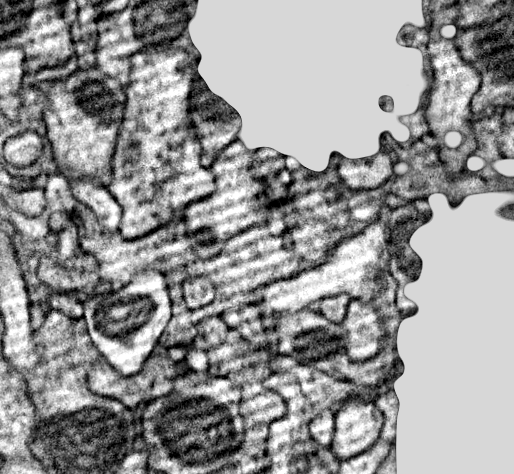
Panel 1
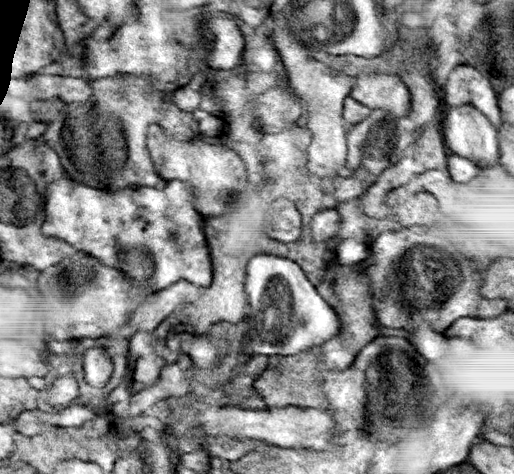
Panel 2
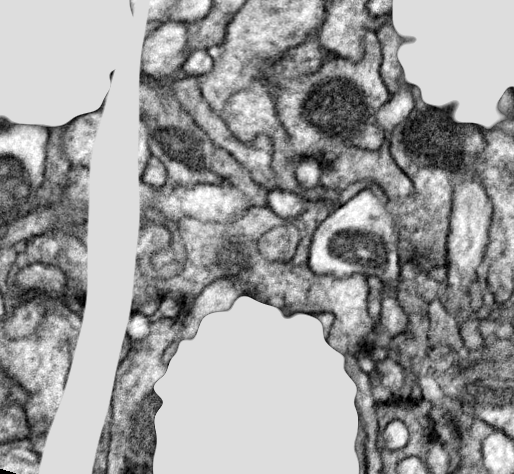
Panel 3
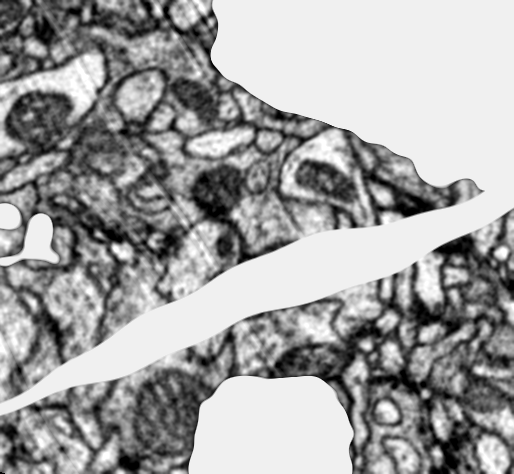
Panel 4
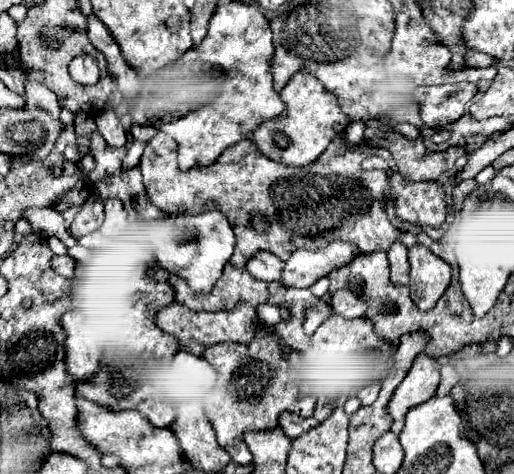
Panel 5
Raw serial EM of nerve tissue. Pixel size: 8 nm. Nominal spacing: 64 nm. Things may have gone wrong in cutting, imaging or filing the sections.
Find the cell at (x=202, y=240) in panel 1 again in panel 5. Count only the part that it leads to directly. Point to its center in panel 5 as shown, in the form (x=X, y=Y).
(x=313, y=117)

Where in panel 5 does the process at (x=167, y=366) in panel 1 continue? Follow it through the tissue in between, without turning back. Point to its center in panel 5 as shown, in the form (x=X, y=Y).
(x=197, y=331)

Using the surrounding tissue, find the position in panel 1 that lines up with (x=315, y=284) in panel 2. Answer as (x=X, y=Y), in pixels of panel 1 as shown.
(x=161, y=341)

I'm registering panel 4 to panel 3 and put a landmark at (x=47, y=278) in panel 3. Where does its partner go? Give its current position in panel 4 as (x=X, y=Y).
(x=69, y=210)

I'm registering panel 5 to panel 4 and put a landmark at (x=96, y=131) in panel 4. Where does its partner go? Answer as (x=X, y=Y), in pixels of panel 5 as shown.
(x=435, y=222)

